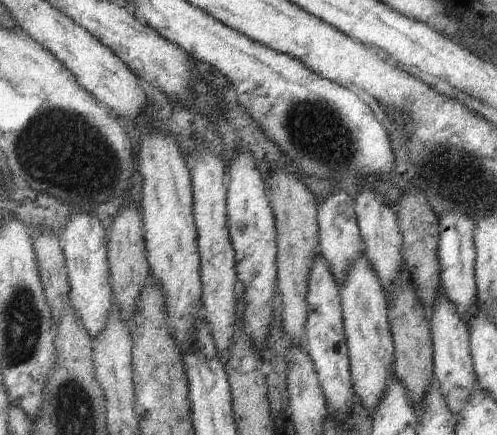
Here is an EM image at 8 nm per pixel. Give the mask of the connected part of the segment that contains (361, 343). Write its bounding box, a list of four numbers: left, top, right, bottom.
[340,254,396,416]

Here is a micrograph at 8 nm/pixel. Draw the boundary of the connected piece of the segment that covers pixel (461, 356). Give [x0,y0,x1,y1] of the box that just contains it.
[430,288,478,413]

